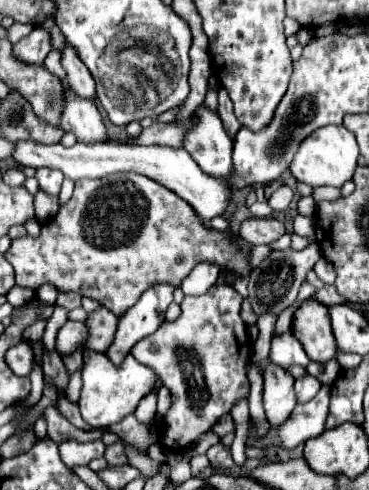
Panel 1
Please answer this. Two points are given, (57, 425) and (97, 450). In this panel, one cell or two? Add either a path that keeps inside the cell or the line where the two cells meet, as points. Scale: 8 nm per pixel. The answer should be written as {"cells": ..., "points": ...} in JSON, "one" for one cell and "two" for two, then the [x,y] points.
{"cells":"two","points":[[59,445],[64,440],[69,440],[72,438],[75,438],[77,441],[82,442],[101,439]]}

